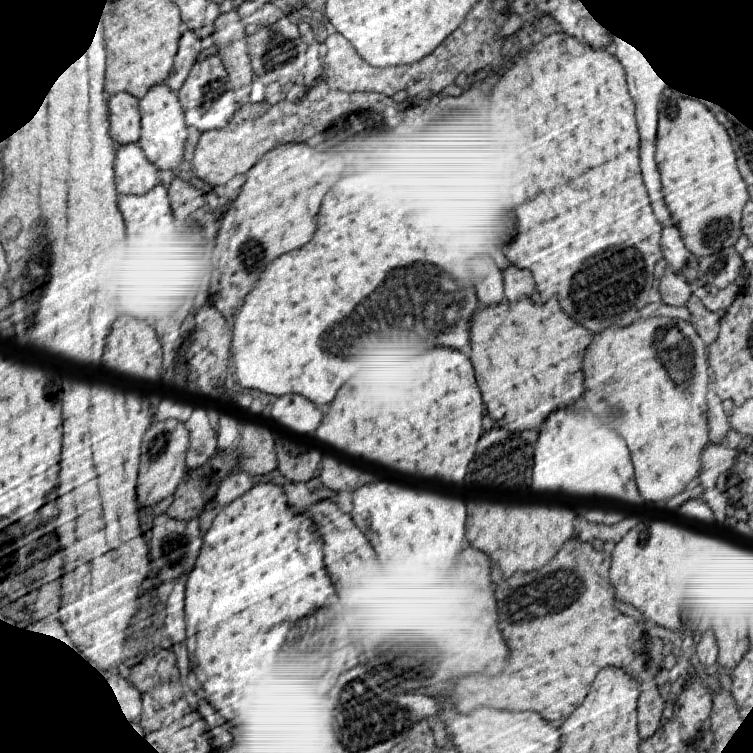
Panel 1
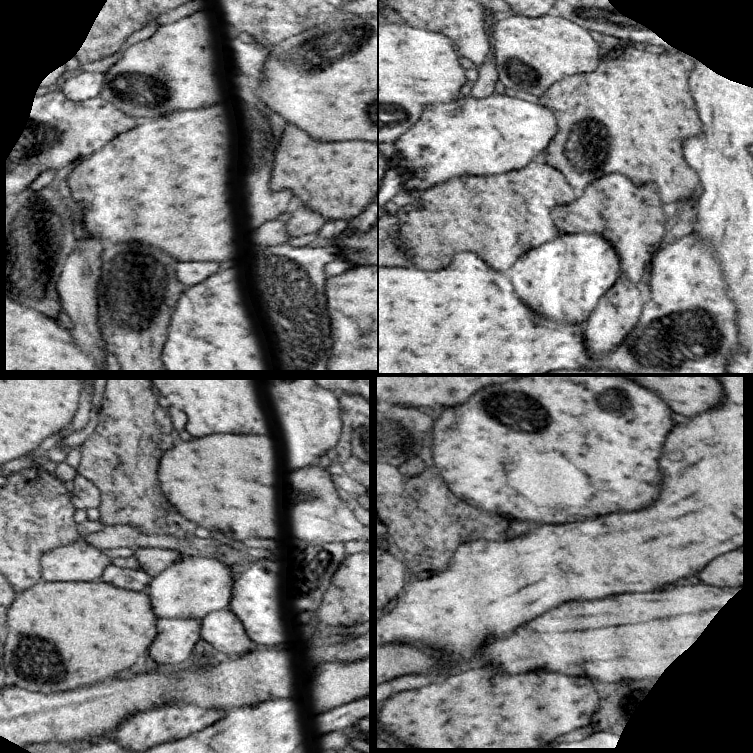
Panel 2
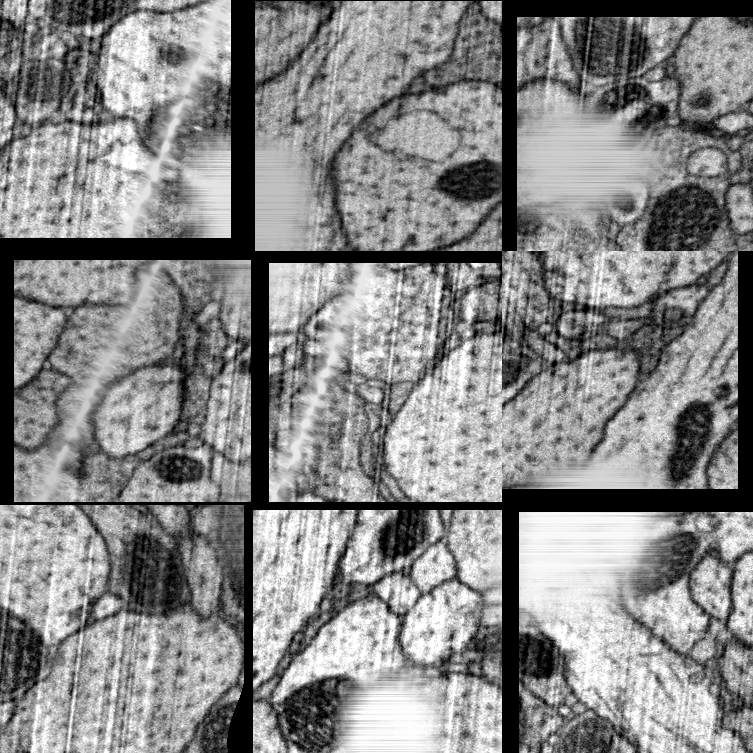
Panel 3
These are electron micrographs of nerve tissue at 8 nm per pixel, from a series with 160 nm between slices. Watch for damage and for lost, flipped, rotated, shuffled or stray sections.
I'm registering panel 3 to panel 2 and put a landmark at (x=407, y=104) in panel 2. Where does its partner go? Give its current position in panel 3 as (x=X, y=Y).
(x=243, y=381)

